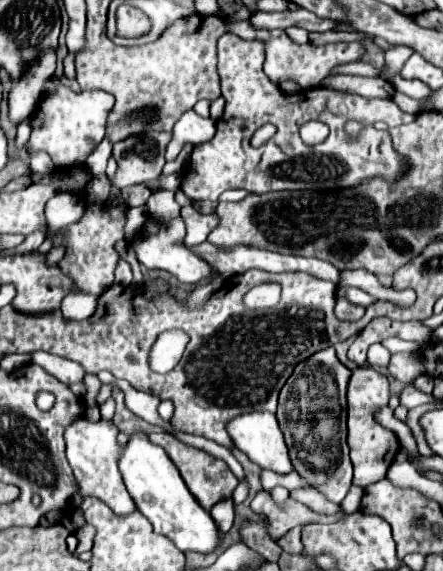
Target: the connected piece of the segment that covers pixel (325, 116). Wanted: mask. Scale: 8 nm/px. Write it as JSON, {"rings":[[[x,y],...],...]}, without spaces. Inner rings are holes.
{"rings":[[[226,32],[218,40],[218,72],[222,78],[222,96],[226,98],[226,108],[222,118],[216,124],[216,134],[212,140],[196,144],[186,166],[184,194],[192,200],[212,200],[216,202],[224,190],[240,188],[252,194],[266,194],[272,190],[336,190],[358,186],[368,178],[386,178],[390,184],[398,182],[406,172],[406,158],[402,158],[394,146],[388,132],[374,128],[376,120],[384,120],[388,126],[400,126],[414,122],[414,114],[402,112],[390,98],[364,98],[358,94],[336,92],[328,88],[300,90],[298,94],[280,92],[280,88],[270,82],[262,70],[264,62],[264,42],[262,40],[244,40],[232,32]],[[308,120],[320,120],[330,126],[330,136],[316,146],[306,146],[300,140],[300,126]],[[356,120],[362,124],[360,136],[350,138],[344,130],[346,122]],[[264,124],[274,124],[276,134],[262,144],[260,148],[250,146],[250,128],[262,128]]]}

